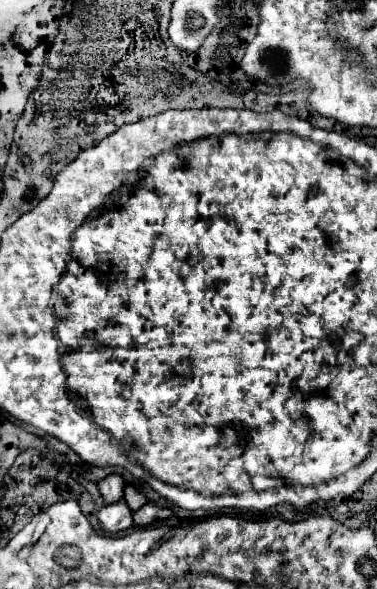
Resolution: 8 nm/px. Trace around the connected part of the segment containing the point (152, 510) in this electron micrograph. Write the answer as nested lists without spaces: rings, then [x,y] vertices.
[[[149,502],[149,504],[145,504],[141,510],[137,510],[133,514],[133,522],[135,522],[135,526],[145,528],[145,526],[151,526],[151,524],[155,524],[159,520],[169,518],[169,516],[171,516],[171,510],[169,508],[161,508],[161,506]]]

